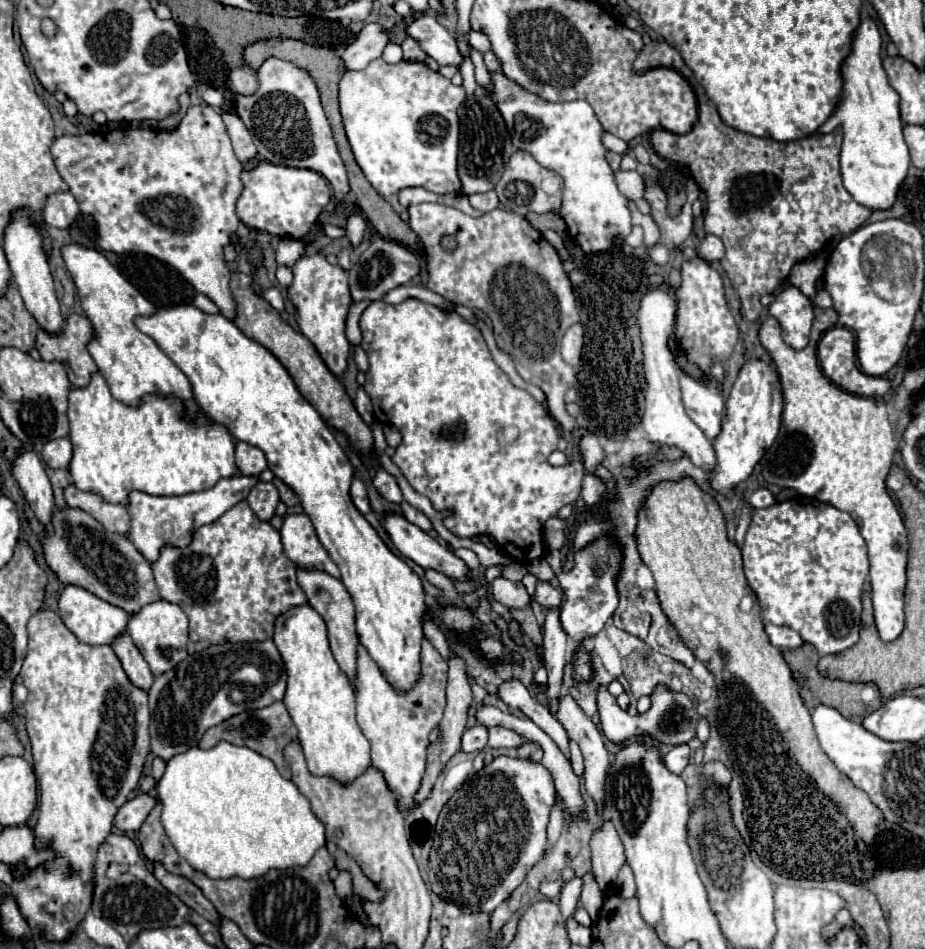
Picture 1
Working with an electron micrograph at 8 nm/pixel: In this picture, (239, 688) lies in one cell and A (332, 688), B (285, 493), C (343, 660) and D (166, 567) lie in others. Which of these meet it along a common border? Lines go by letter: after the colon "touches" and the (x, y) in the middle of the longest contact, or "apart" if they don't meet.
A: touches (285, 666)
B: apart
C: apart
D: touches (230, 642)

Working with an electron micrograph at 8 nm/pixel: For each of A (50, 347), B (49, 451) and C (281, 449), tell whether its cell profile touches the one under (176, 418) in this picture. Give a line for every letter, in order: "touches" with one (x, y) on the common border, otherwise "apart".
A: touches (88, 383)
B: touches (72, 452)
C: touches (218, 423)

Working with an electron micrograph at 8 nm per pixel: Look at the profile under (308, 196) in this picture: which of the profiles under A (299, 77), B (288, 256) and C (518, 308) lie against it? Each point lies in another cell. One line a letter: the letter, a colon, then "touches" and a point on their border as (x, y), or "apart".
A: touches (303, 168)
B: touches (289, 237)
C: apart

